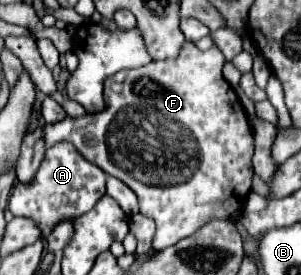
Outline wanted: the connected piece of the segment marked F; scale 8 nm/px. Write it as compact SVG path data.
M185 41L185 45L181 47L181 55L177 59L165 59L165 61L151 61L145 67L139 69L125 69L119 71L117 75L111 75L105 81L105 109L99 113L89 113L83 117L67 117L55 125L45 125L45 143L47 147L55 145L57 141L69 141L75 147L79 147L79 153L89 159L91 163L95 163L97 167L101 167L105 173L121 179L127 187L131 187L135 191L135 195L139 197L139 213L147 215L149 219L153 219L157 223L157 233L153 239L153 249L165 249L169 245L175 245L177 241L181 241L183 237L189 237L197 231L197 227L203 227L205 223L213 221L213 219L223 219L223 221L231 221L237 223L243 215L243 205L245 199L251 191L251 179L253 179L253 169L251 169L251 157L253 157L253 135L251 135L251 127L249 127L249 119L245 109L239 105L239 97L237 97L237 109L235 109L235 91L233 87L223 79L221 75L221 67L225 63L223 53L219 51L217 45L213 45L207 51L199 51L193 43Z

